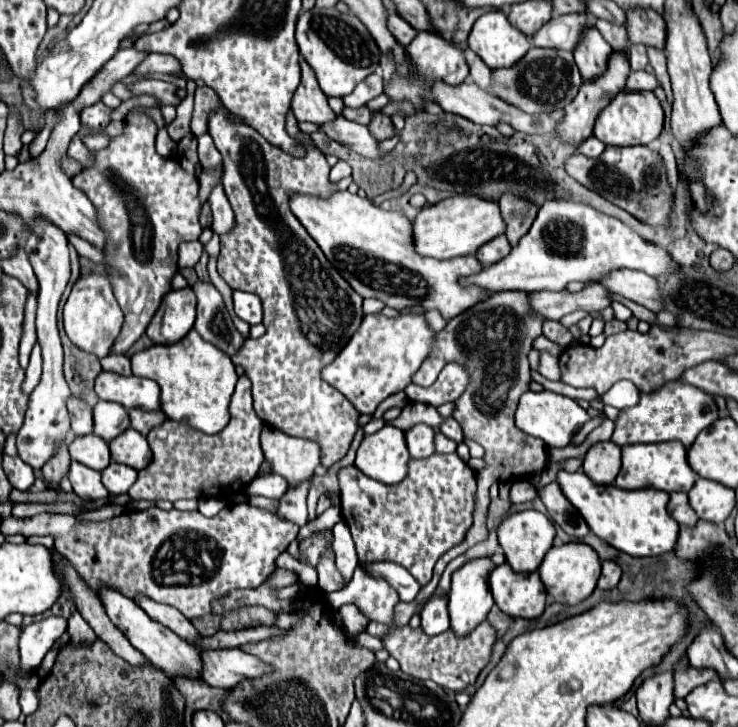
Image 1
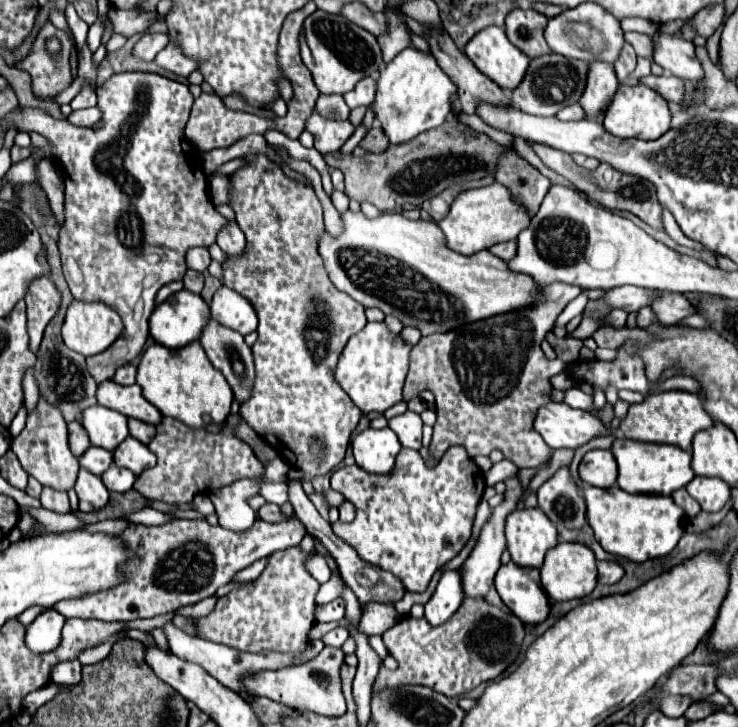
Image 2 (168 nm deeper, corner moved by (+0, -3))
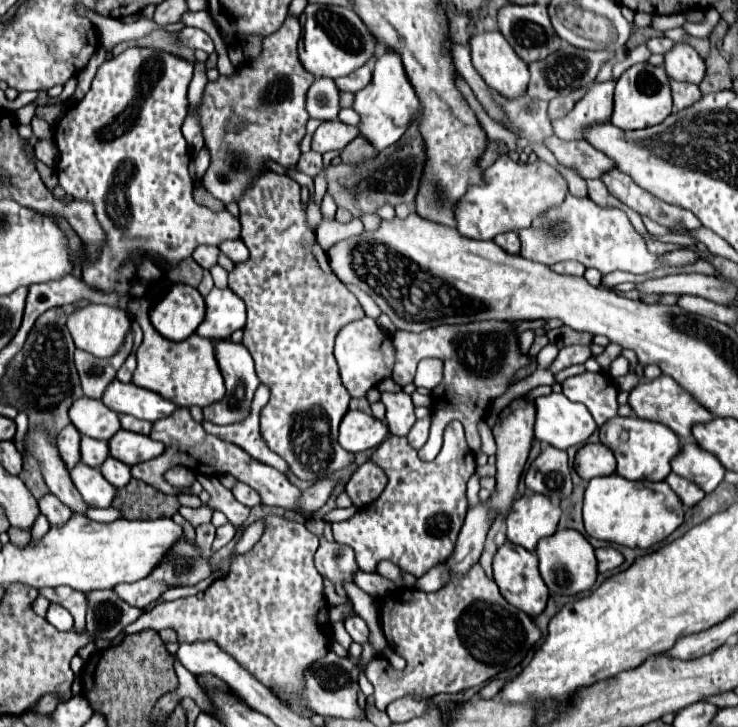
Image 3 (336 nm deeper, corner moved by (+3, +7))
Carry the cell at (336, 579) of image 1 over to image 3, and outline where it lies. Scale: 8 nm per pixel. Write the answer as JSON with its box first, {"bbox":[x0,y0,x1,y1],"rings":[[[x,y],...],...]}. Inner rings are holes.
{"bbox":[233,482,261,508],"rings":[[[241,482],[233,488],[233,496],[235,496],[241,504],[245,504],[245,506],[249,506],[249,508],[253,508],[253,506],[261,504],[259,494],[257,494],[255,490],[251,490],[247,484],[241,484]]]}

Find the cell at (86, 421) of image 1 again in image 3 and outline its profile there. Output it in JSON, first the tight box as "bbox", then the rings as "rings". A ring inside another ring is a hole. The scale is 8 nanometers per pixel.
{"bbox":[57,424,81,470],"rings":[[[73,424],[65,426],[65,430],[61,430],[61,434],[57,434],[59,454],[69,470],[81,460],[79,458],[79,442],[81,442],[81,432]]]}

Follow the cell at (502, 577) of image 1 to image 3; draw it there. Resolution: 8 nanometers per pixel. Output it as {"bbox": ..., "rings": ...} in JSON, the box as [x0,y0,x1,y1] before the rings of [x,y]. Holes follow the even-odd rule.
{"bbox":[493,542,549,618],"rings":[[[505,542],[495,558],[493,558],[493,576],[495,582],[503,594],[505,600],[509,600],[513,606],[519,606],[521,612],[529,614],[531,618],[539,616],[545,610],[547,598],[549,598],[549,590],[545,586],[545,582],[539,578],[539,568],[537,568],[537,556],[533,552],[527,552],[521,546],[515,546],[511,542]]]}

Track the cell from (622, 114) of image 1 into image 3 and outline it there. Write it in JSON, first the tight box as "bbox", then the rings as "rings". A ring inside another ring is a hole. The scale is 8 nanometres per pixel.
{"bbox":[611,64,673,130],"rings":[[[635,64],[631,66],[619,80],[615,88],[615,104],[611,112],[611,122],[621,130],[639,130],[649,128],[655,124],[661,124],[673,108],[671,90],[669,90],[669,78],[663,68],[657,68],[653,64]]]}

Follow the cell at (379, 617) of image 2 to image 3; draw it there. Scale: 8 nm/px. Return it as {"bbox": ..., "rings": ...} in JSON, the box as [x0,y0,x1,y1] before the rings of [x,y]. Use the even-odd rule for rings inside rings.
{"bbox":[345,616,369,644],"rings":[[[361,616],[347,618],[347,620],[345,620],[345,630],[347,630],[349,636],[351,636],[355,642],[359,642],[359,644],[363,644],[363,642],[367,640],[367,636],[369,636],[367,622],[365,622]]]}

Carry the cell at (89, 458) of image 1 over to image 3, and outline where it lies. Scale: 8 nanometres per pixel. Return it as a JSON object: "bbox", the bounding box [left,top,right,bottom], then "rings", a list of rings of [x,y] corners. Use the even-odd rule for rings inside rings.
{"bbox":[81,436,109,468],"rings":[[[89,436],[81,438],[81,460],[87,466],[95,466],[99,468],[109,456],[109,448],[105,440],[93,440]]]}

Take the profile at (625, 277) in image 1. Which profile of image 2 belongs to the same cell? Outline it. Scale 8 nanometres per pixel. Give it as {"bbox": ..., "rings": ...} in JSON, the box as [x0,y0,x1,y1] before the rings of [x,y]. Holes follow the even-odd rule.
{"bbox":[652,292,696,324],"rings":[[[660,292],[660,296],[652,302],[652,310],[662,324],[678,324],[680,320],[696,314],[696,308],[682,296],[672,292]]]}

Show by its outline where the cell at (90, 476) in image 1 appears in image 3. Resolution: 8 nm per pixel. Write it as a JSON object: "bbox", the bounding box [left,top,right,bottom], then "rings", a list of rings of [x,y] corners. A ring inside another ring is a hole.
{"bbox":[71,462,115,508],"rings":[[[79,462],[71,470],[71,478],[87,506],[93,506],[93,508],[109,508],[111,506],[111,500],[115,496],[115,486],[111,486],[103,478],[99,468],[91,468],[91,466],[85,466],[83,462]]]}

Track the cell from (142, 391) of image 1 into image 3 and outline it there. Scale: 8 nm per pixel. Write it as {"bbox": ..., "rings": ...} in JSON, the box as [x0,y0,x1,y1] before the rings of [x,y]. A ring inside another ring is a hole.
{"bbox":[101,380,175,422],"rings":[[[113,380],[105,388],[101,400],[117,414],[131,414],[139,420],[149,420],[149,422],[165,418],[175,410],[175,404],[161,398],[159,394],[139,388],[133,382],[125,384],[119,380]]]}

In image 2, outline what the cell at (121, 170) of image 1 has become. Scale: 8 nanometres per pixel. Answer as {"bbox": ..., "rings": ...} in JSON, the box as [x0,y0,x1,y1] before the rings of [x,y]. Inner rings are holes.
{"bbox":[6,72,228,384],"rings":[[[122,72],[122,74],[112,74],[104,84],[100,84],[96,88],[96,94],[98,94],[98,108],[102,112],[102,118],[100,118],[100,128],[92,128],[92,130],[78,130],[78,128],[64,128],[64,122],[62,120],[54,120],[52,116],[48,116],[46,112],[38,110],[38,108],[22,108],[20,112],[10,112],[6,114],[6,120],[8,120],[8,128],[10,126],[18,126],[18,130],[22,132],[40,132],[54,148],[54,160],[56,164],[60,166],[62,170],[62,178],[64,178],[64,222],[62,222],[62,228],[60,228],[60,236],[58,236],[58,250],[60,250],[60,258],[62,258],[62,270],[64,270],[64,278],[70,286],[70,292],[76,300],[84,300],[84,302],[104,302],[106,306],[110,306],[112,310],[118,312],[118,316],[122,318],[122,324],[124,324],[124,332],[122,336],[104,352],[96,354],[96,356],[88,356],[86,358],[86,366],[88,366],[88,372],[90,376],[96,380],[96,384],[100,382],[106,382],[106,380],[112,380],[114,372],[132,362],[136,356],[140,356],[144,344],[146,344],[146,338],[148,338],[148,318],[154,310],[154,298],[156,298],[156,292],[164,286],[164,284],[170,284],[174,280],[182,280],[184,274],[186,274],[186,252],[194,246],[202,246],[202,248],[208,248],[216,242],[216,236],[218,232],[228,226],[228,220],[216,212],[214,204],[210,202],[208,198],[208,178],[202,170],[202,162],[200,162],[200,152],[188,144],[188,140],[184,138],[184,126],[188,122],[188,116],[190,116],[190,108],[192,108],[192,102],[194,102],[194,96],[190,94],[188,86],[186,84],[180,84],[180,82],[174,82],[174,80],[168,80],[160,74],[148,74],[148,72]]]}

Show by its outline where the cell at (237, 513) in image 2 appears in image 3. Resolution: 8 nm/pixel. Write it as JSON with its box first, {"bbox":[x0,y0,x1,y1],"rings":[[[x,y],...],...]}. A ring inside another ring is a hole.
{"bbox":[213,524,235,550],"rings":[[[223,524],[221,528],[217,528],[217,538],[215,538],[215,542],[213,542],[213,550],[219,550],[219,548],[223,548],[225,544],[229,544],[231,540],[233,540],[233,536],[235,536],[235,526],[233,524]]]}

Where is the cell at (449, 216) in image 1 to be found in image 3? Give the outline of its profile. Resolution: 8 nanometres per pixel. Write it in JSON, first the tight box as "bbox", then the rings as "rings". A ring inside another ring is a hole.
{"bbox":[453,156,567,240],"rings":[[[509,156],[497,158],[497,162],[483,172],[483,182],[471,186],[465,196],[455,204],[453,214],[457,230],[465,238],[493,240],[501,232],[521,230],[543,214],[547,208],[559,204],[567,194],[565,178],[547,162],[537,160],[533,164],[519,164]]]}

